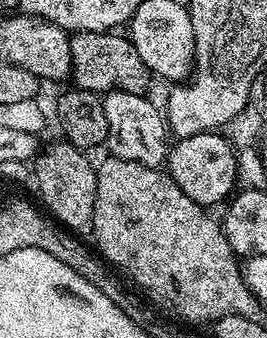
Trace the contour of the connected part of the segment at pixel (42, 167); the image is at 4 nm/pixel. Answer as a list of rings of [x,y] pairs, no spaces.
[[[65,139],[54,141],[43,148],[32,161],[32,181],[38,184],[38,193],[45,212],[53,217],[63,229],[75,234],[93,234],[94,204],[96,203],[96,179],[98,171],[95,162]]]

